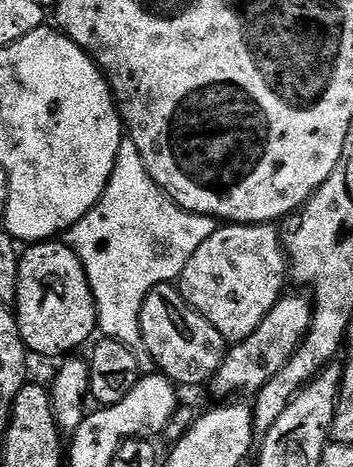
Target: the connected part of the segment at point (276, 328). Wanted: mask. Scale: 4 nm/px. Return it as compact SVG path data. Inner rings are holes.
M290 294L278 299L278 302L260 320L260 328L252 332L243 342L235 342L227 349L224 360L220 368L208 383L208 389L215 394L215 399L230 400L235 396L246 396L251 392L264 389L269 382L292 360L292 356L298 351L298 345L306 338L306 333L310 327L310 321L314 315L312 302L309 297L302 294Z

